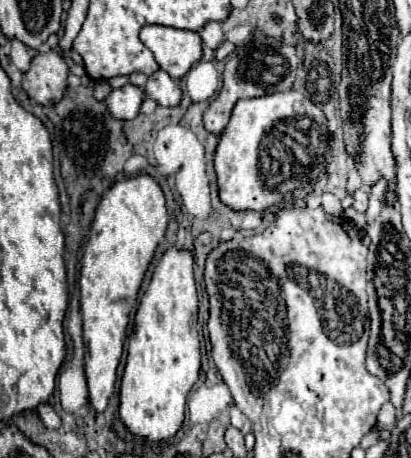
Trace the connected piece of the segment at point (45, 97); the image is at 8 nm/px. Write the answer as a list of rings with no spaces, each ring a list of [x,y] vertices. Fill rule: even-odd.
[[[44,51],[32,59],[30,69],[24,73],[24,91],[40,105],[58,103],[66,91],[68,65],[58,51]]]

